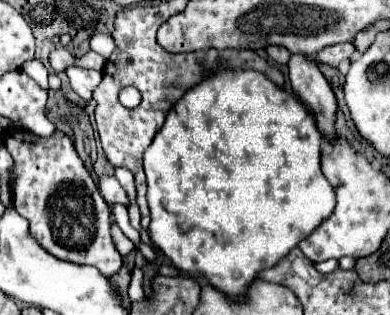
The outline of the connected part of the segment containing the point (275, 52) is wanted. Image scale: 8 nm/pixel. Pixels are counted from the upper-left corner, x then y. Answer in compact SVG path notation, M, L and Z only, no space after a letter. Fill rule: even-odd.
M279 45L267 47L267 55L269 55L275 63L279 63L279 65L287 65L287 61L289 61L289 57L291 57L291 53L289 53L287 49L279 47Z

